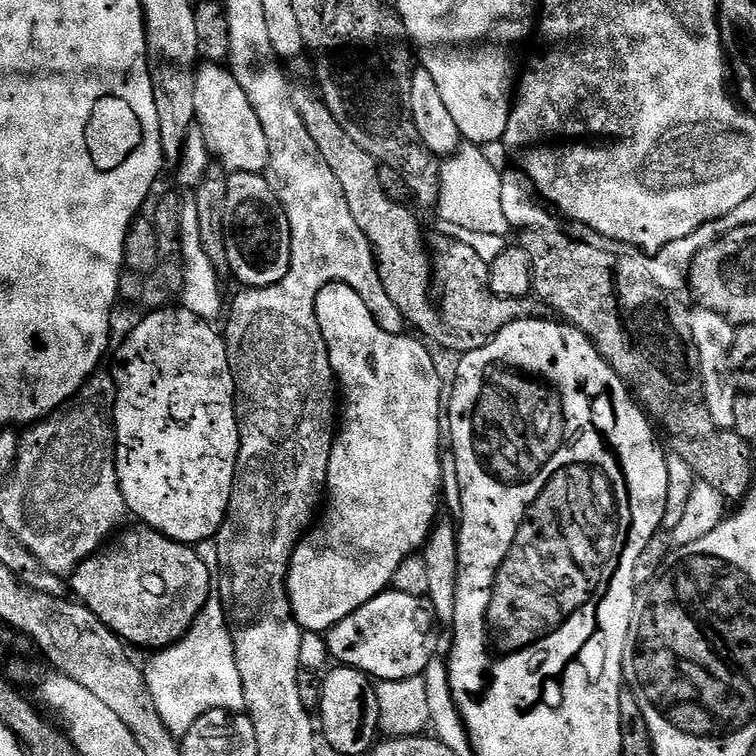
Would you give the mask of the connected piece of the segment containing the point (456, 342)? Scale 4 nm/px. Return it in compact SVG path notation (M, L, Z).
M293 87L294 108L302 114L302 123L314 146L318 146L318 154L322 154L334 178L338 178L338 186L342 186L342 194L346 194L350 214L354 222L358 222L358 230L362 230L362 234L366 234L366 242L370 242L372 253L376 255L376 269L380 281L386 286L386 294L390 294L390 302L398 306L409 325L416 324L415 331L421 337L427 338L433 345L441 344L448 352L463 354L486 346L486 342L515 320L541 315L539 299L508 300L494 294L489 261L480 257L478 249L460 240L440 240L436 244L436 284L440 287L440 308L436 308L436 296L432 293L432 260L424 245L419 218L406 205L391 200L384 193L380 161L366 154L366 150L362 150L362 146L358 146L358 142L354 142L342 126L338 126L338 118L330 114L326 102L313 89L312 92L308 88Z

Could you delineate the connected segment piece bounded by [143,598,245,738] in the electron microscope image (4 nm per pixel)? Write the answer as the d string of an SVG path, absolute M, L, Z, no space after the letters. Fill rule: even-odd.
M210 598L185 636L177 644L159 649L153 656L156 657L149 662L148 668L146 664L143 669L144 681L162 722L171 730L173 736L184 737L190 730L190 726L194 726L194 722L198 722L198 718L202 718L202 714L207 712L213 712L219 708L237 714L245 711L242 674L238 674L232 632L228 629L228 619L220 606L219 599Z

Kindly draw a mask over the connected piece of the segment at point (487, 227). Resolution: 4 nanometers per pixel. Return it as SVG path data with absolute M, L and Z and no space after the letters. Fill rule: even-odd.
M463 141L459 150L440 166L436 214L448 224L472 234L500 238L511 233L502 207L502 174L487 161L483 149Z

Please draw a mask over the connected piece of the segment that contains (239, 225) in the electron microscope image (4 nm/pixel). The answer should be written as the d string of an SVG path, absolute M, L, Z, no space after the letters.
M234 172L229 175L230 190L226 193L226 254L231 275L241 280L245 289L269 288L290 270L290 222L286 218L286 210L282 210L282 202L278 202L278 194L270 190L270 182L258 172Z

